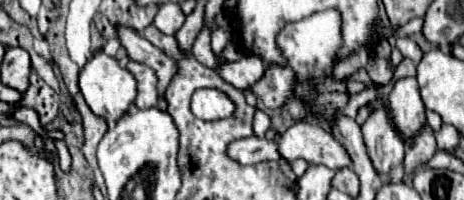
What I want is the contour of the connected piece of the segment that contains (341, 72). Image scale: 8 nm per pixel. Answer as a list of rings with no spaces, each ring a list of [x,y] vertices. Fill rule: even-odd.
[[[365,48],[365,50],[361,50],[357,56],[351,56],[347,62],[339,62],[335,68],[333,68],[333,78],[335,80],[347,80],[351,74],[355,74],[359,68],[363,68],[365,66],[365,58],[367,58],[367,54],[371,56],[371,50],[369,48]]]

